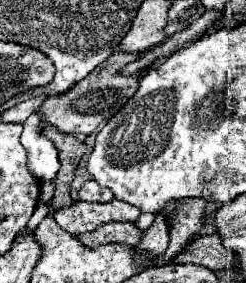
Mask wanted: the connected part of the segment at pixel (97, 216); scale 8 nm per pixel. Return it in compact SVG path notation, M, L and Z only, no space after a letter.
M113 199L109 203L77 201L65 209L55 211L55 221L63 231L71 235L81 235L109 221L135 221L139 215L141 211L137 207L119 199Z

